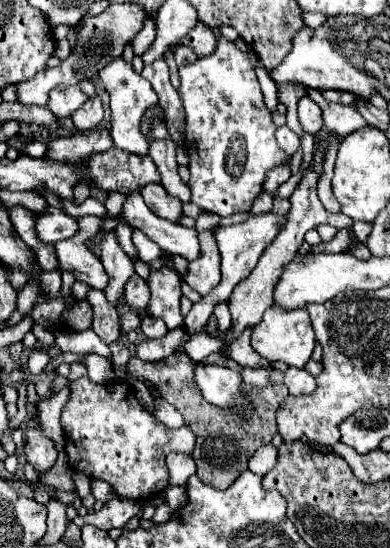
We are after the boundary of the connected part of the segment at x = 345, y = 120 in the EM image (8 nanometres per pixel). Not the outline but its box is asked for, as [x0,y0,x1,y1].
[309,90,367,138]

